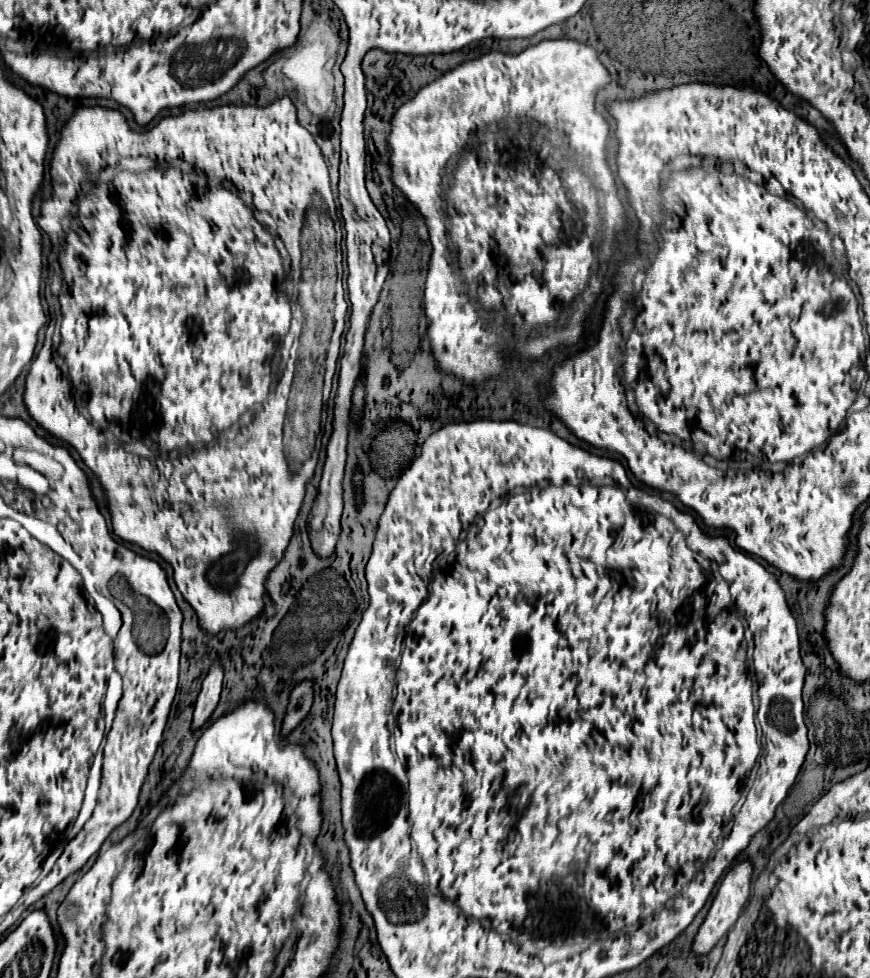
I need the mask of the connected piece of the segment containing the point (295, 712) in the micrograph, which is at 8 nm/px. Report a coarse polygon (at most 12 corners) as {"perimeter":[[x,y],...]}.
{"perimeter":[[312,683],[296,685],[290,695],[282,735],[308,715]]}

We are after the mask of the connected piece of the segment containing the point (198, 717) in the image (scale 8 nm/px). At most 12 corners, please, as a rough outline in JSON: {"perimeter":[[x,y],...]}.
{"perimeter":[[214,661],[196,701],[192,729],[202,727],[216,709],[222,663]]}

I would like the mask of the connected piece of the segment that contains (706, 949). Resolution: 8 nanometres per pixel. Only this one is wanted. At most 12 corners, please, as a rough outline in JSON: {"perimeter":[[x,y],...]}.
{"perimeter":[[752,863],[724,877],[692,953],[708,955],[736,923],[750,893]]}

